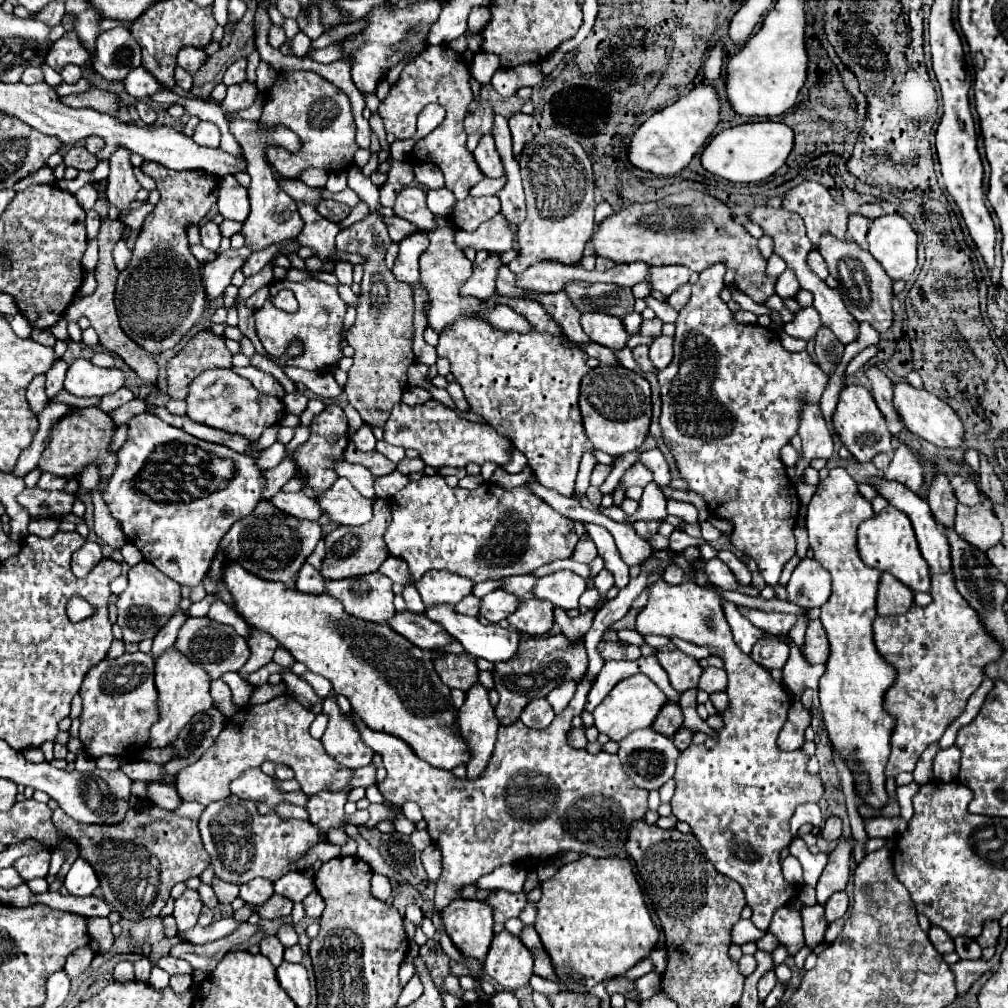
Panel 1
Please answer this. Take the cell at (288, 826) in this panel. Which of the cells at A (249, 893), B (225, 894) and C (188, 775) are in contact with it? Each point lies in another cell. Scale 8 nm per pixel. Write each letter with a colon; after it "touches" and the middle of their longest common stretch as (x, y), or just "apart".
A: touches (256, 877)
B: touches (227, 880)
C: touches (217, 800)

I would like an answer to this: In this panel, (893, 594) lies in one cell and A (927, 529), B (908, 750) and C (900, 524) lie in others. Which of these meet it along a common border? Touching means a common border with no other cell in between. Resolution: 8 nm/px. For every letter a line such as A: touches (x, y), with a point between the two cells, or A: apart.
A: apart
B: touches (896, 615)
C: touches (899, 581)

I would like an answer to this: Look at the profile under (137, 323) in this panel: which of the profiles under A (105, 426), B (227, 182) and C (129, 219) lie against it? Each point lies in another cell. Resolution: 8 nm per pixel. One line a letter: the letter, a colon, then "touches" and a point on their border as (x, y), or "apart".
A: apart
B: touches (217, 190)
C: touches (145, 218)

